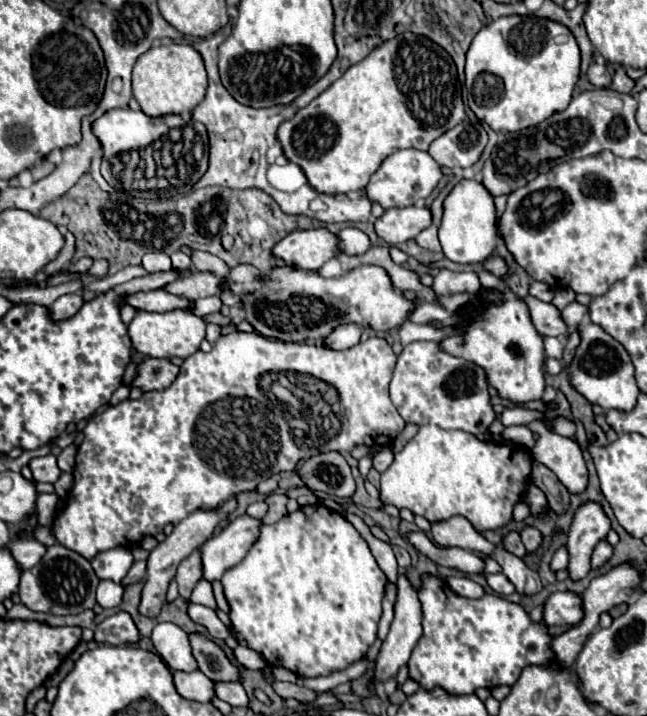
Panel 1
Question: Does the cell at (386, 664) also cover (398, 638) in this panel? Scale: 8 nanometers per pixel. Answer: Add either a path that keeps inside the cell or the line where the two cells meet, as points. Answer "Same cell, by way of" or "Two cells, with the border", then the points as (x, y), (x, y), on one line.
Same cell, by way of (386, 650)

